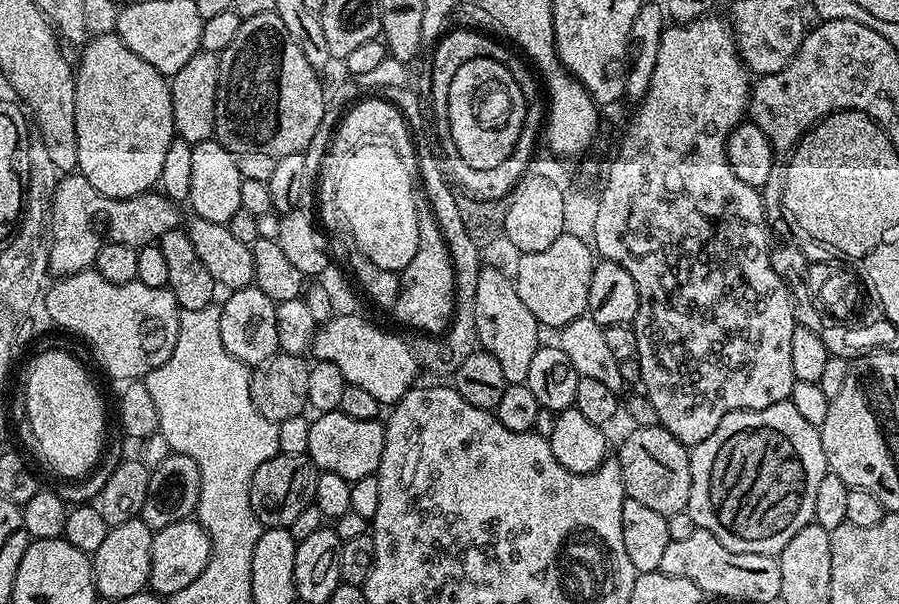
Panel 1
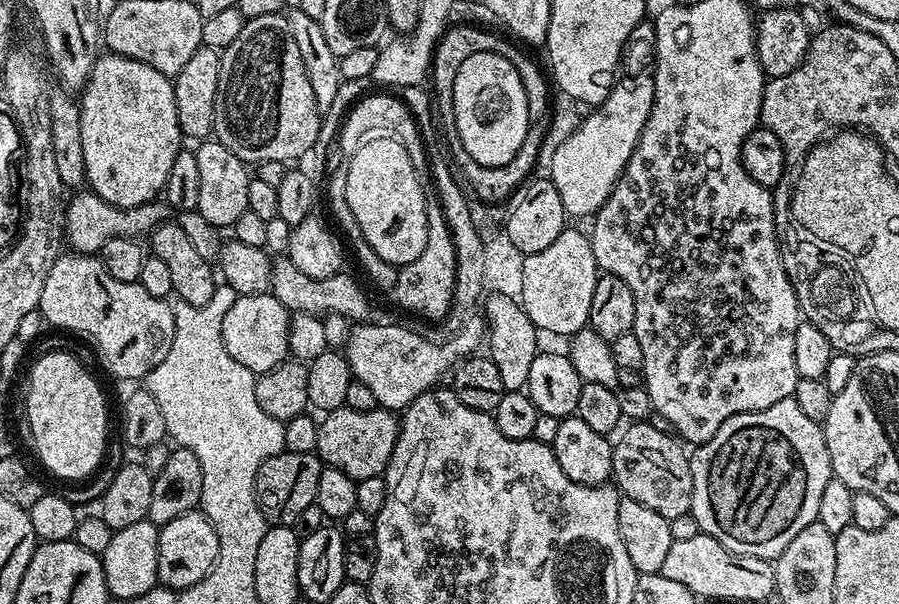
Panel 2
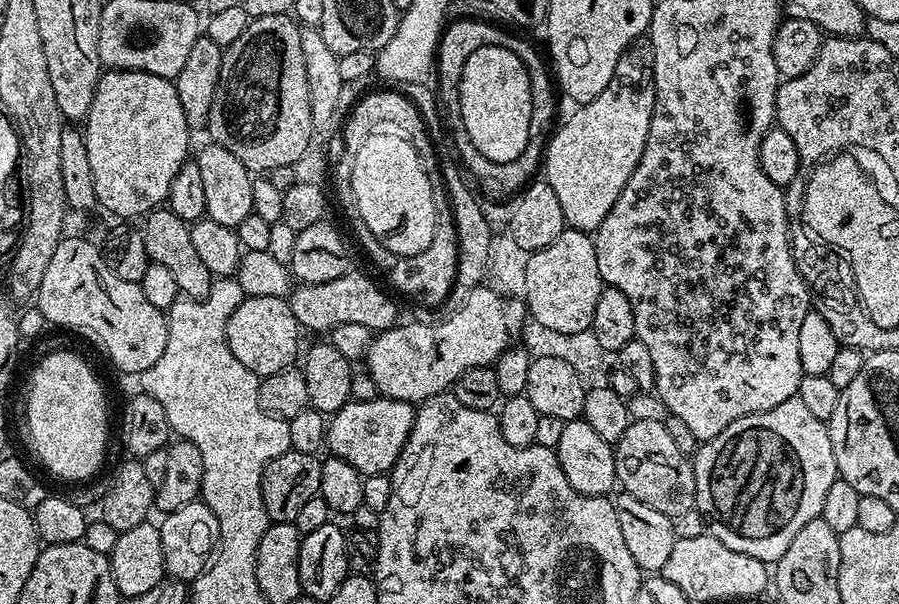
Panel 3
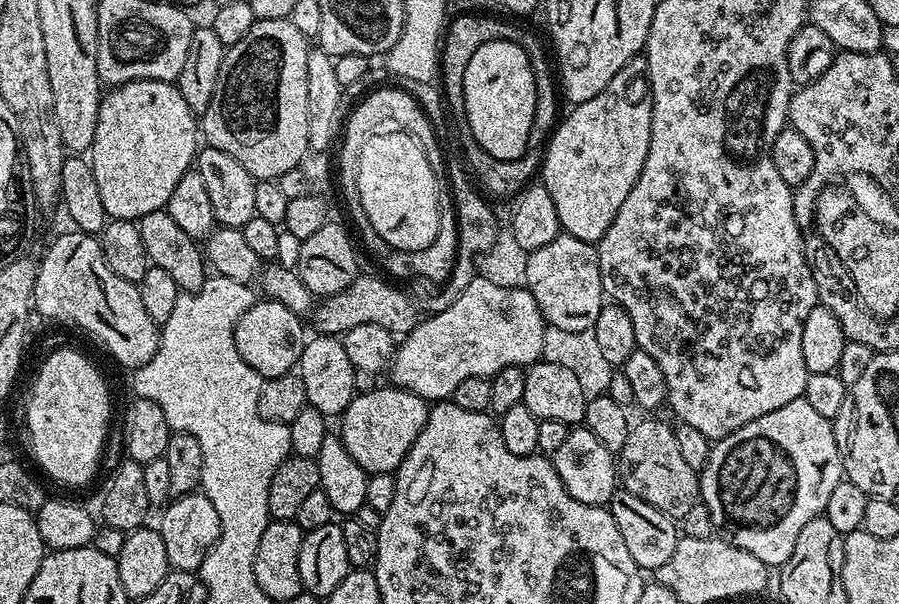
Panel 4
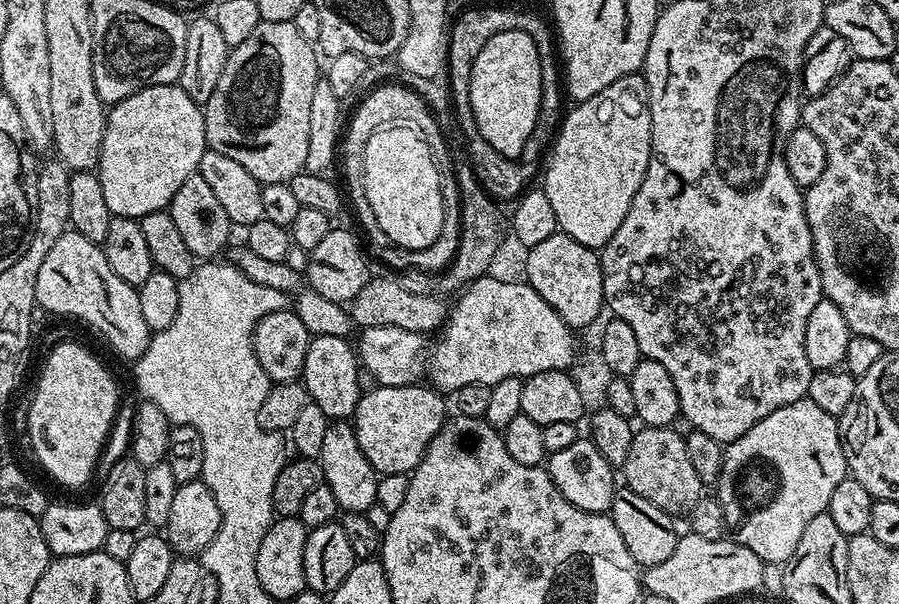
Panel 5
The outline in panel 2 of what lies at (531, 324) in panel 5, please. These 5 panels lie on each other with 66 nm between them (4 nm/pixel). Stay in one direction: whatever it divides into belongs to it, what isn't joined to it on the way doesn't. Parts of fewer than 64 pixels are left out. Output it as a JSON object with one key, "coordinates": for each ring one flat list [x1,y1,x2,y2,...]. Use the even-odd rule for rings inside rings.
{"coordinates":[[476,314,455,329,451,333,452,341,444,345,431,344,426,337,400,324,372,323,360,322,351,329,346,355,353,377,366,384,379,407,389,410,403,410,418,394,437,387,444,371,447,373,461,358,473,355,479,349,476,347,479,344,481,347,486,340,485,321]]}

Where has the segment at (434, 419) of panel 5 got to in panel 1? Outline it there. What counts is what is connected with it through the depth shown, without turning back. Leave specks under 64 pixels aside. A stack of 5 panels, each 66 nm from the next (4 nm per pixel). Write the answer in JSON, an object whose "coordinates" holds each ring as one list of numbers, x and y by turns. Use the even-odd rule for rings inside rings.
{"coordinates":[[337,410,319,413,310,426,308,459,320,472,339,474,354,481,358,478,377,475,382,462,382,448,386,446,384,424,379,419,363,421]]}

